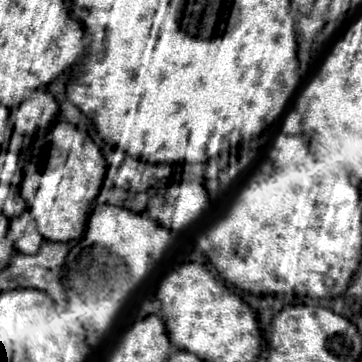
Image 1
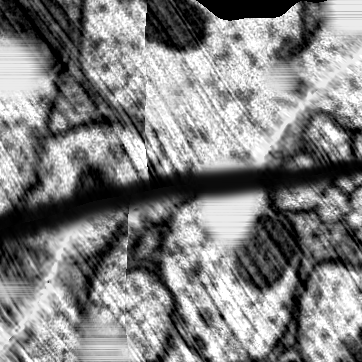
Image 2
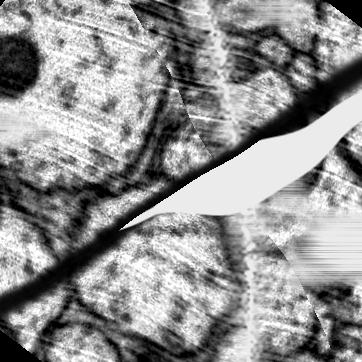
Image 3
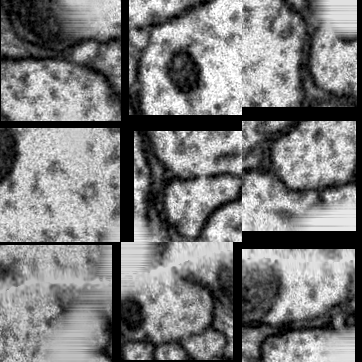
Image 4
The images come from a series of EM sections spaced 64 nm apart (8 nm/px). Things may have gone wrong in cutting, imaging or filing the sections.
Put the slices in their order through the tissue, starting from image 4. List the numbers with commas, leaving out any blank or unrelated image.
4, 1, 2, 3

